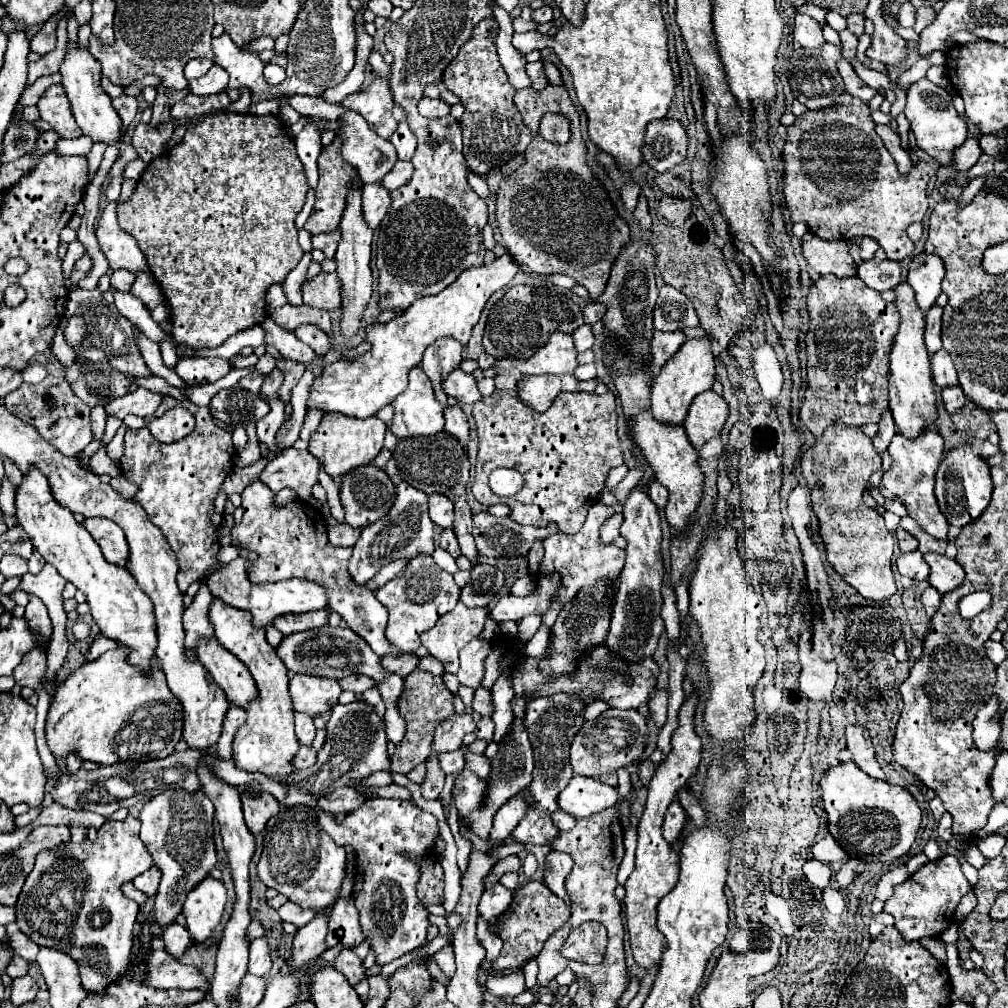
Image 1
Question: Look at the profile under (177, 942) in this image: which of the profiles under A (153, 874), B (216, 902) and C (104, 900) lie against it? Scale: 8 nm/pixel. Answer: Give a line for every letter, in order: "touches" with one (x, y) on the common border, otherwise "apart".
A: apart
B: touches (189, 934)
C: apart

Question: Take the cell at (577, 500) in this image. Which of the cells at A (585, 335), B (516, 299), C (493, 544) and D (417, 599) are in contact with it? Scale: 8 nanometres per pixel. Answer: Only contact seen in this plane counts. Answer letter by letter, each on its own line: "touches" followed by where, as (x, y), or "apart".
A: touches (574, 344)
B: touches (537, 349)
C: touches (533, 525)
D: apart

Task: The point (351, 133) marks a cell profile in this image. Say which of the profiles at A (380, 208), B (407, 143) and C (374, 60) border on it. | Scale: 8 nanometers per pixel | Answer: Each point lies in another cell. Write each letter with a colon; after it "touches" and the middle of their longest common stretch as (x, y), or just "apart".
A: touches (372, 183)
B: touches (394, 147)
C: apart

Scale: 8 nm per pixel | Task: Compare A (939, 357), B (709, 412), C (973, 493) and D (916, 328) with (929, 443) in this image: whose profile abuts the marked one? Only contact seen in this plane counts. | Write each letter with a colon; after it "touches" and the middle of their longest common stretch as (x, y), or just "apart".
A: apart
B: apart
C: touches (934, 491)
D: touches (911, 439)

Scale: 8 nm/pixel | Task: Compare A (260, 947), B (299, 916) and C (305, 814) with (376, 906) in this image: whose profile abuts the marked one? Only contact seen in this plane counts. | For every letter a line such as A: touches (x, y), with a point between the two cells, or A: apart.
A: apart
B: apart
C: touches (324, 829)

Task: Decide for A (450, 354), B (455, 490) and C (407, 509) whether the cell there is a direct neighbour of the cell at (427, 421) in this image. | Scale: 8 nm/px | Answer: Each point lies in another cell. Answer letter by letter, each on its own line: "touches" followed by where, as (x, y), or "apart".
A: touches (432, 385)
B: touches (421, 437)
C: apart

